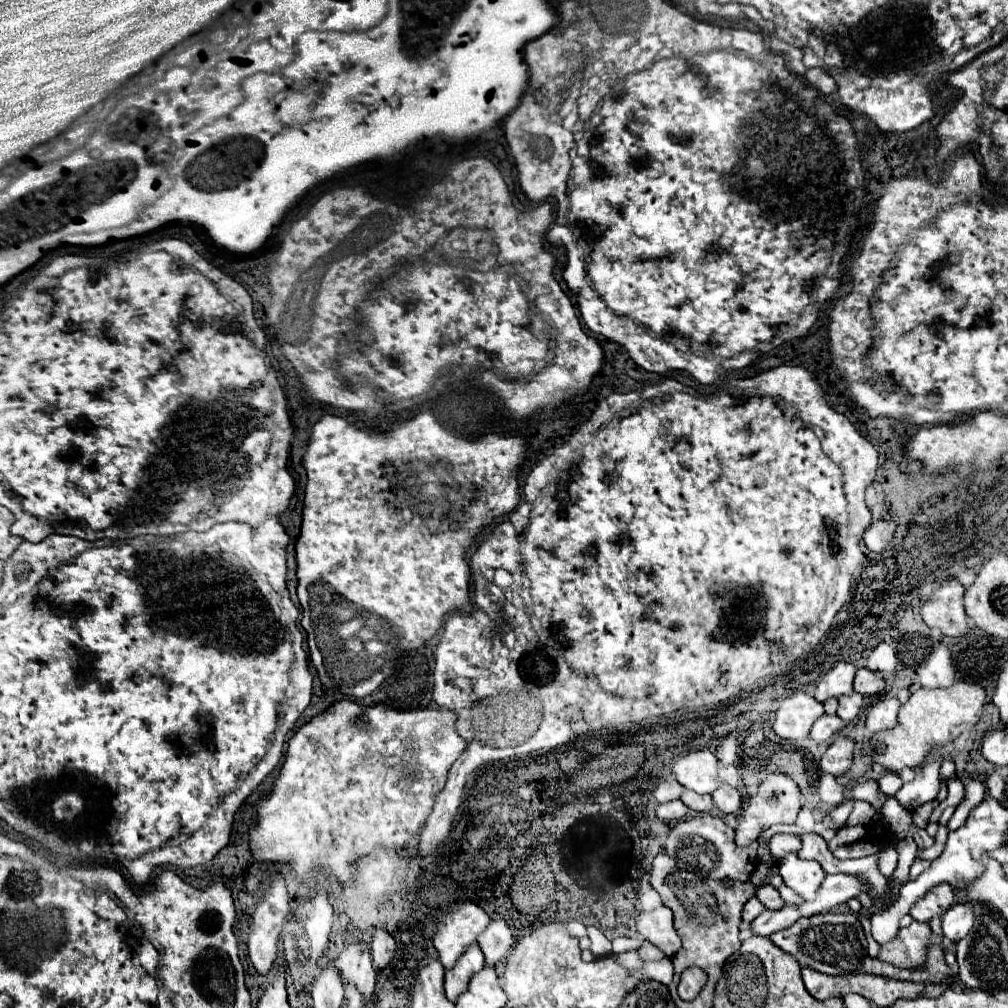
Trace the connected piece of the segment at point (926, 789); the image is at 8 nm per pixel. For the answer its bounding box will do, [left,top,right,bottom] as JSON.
[895,754,941,812]

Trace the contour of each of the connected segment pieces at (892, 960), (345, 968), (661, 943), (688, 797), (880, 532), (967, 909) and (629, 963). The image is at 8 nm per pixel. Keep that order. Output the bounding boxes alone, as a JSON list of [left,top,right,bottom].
[[879,920,933,968],[335,942,375,1002],[637,906,681,958],[681,790,715,812],[865,522,895,552],[943,902,973,940],[621,950,645,970]]

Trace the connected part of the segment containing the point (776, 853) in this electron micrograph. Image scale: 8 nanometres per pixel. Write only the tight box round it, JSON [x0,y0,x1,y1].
[771,834,801,858]

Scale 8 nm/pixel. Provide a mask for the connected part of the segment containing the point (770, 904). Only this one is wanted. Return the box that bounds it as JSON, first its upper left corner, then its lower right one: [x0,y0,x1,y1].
[755,886,785,910]

